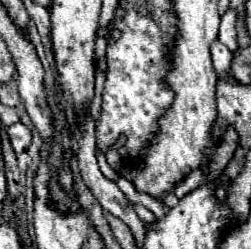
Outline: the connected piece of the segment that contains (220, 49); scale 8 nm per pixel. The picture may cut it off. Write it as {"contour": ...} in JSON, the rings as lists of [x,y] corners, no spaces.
{"contour":[[[215,40],[213,46],[211,46],[211,60],[213,60],[213,66],[215,66],[219,78],[225,78],[225,80],[229,80],[229,82],[235,82],[235,80],[229,76],[231,50],[229,50],[225,44],[221,44],[219,40]]]}

